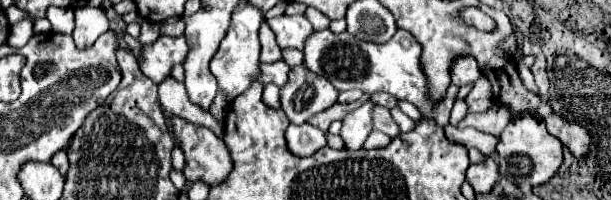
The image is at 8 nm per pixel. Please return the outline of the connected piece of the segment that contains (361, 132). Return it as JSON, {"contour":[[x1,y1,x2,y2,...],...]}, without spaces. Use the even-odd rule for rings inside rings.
{"contour":[[367,101,365,105,361,105,359,109,355,109,353,113,349,113,343,119,343,127,341,127,341,139,345,143,347,149,357,151,363,147,367,135,371,133,373,125,371,125,371,111,373,111,373,103]]}

